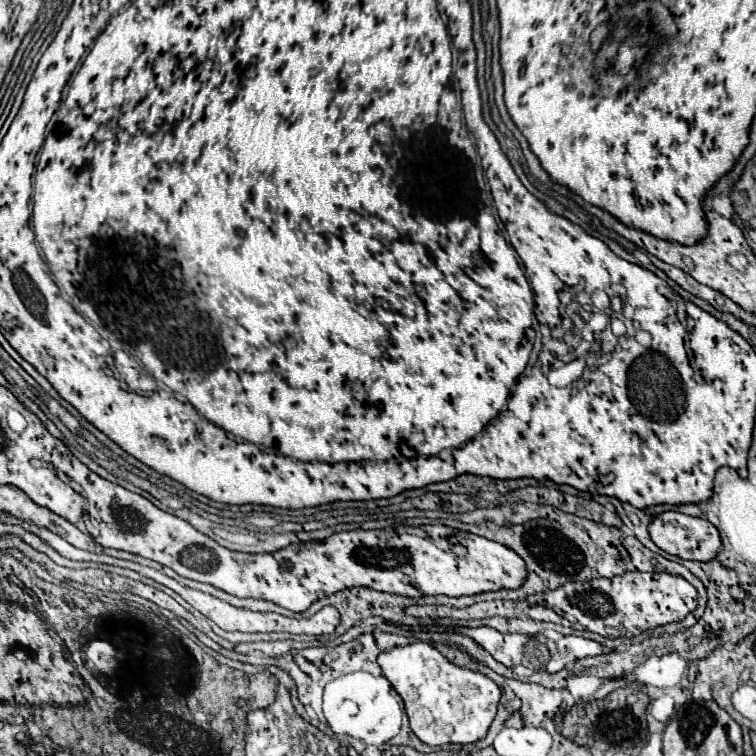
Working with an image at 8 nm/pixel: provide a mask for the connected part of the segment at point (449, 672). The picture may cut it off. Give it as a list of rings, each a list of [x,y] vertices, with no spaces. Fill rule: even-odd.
[[[415,642],[379,654],[383,676],[403,698],[415,736],[429,746],[471,744],[483,738],[497,712],[501,690],[485,676],[453,666],[431,644]]]

